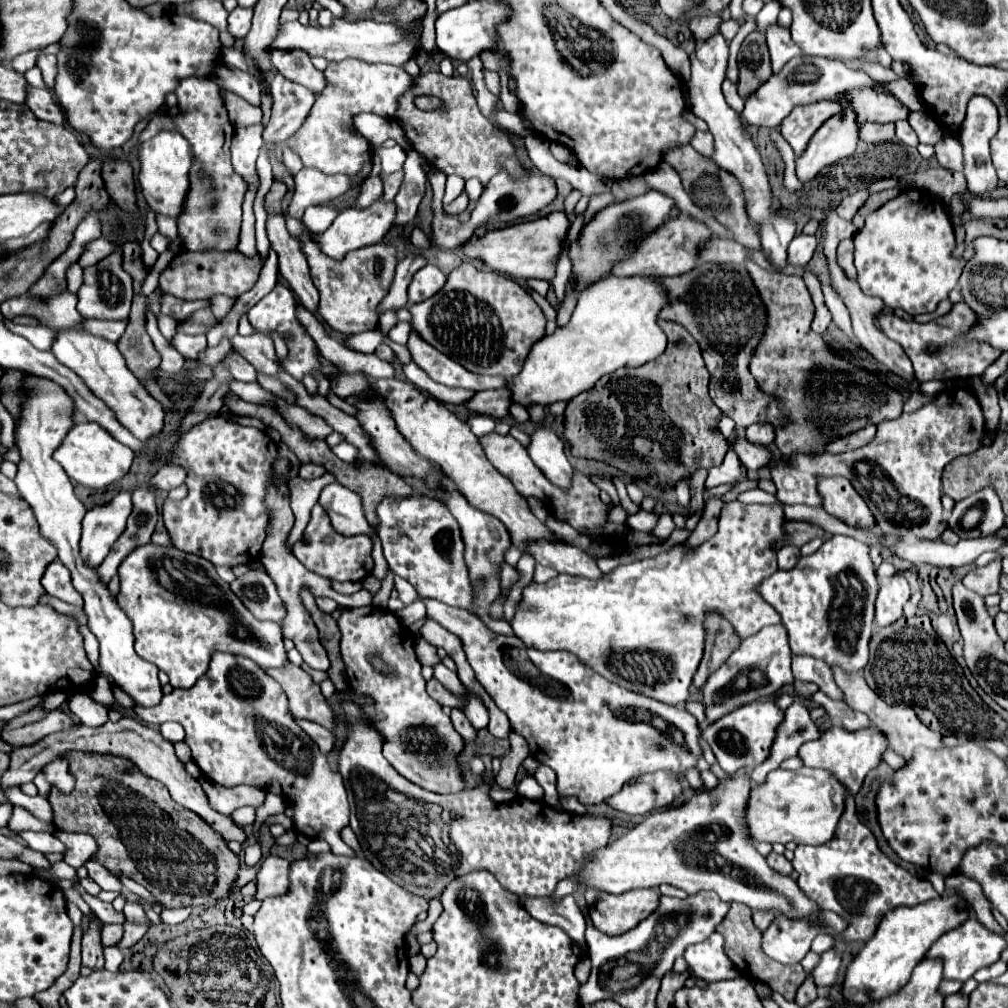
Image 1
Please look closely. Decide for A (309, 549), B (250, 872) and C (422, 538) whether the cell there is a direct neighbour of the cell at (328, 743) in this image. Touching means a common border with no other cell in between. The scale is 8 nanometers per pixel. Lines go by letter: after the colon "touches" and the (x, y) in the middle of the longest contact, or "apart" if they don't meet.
A: apart
B: apart
C: apart

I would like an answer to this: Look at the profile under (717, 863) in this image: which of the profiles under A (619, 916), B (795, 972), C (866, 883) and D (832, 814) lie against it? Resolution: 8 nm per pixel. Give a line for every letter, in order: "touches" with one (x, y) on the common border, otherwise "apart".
A: touches (627, 891)
B: touches (741, 903)
C: touches (807, 896)
D: touches (743, 815)

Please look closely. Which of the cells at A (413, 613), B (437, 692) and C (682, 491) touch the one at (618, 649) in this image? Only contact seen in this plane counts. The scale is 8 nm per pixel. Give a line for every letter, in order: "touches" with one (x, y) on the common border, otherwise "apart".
A: apart
B: apart
C: apart

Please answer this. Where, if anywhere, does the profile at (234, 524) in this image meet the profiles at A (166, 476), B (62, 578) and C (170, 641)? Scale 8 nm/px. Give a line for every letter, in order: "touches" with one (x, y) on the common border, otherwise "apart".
A: touches (182, 468)
B: apart
C: touches (193, 554)

